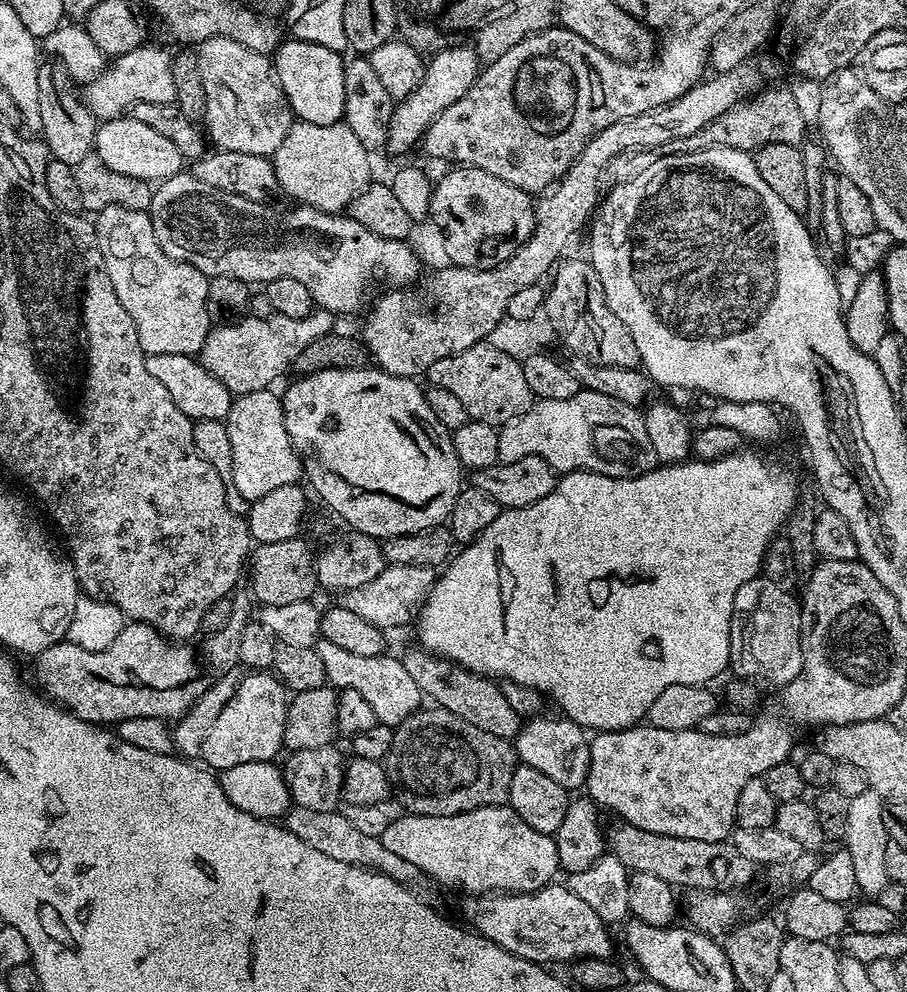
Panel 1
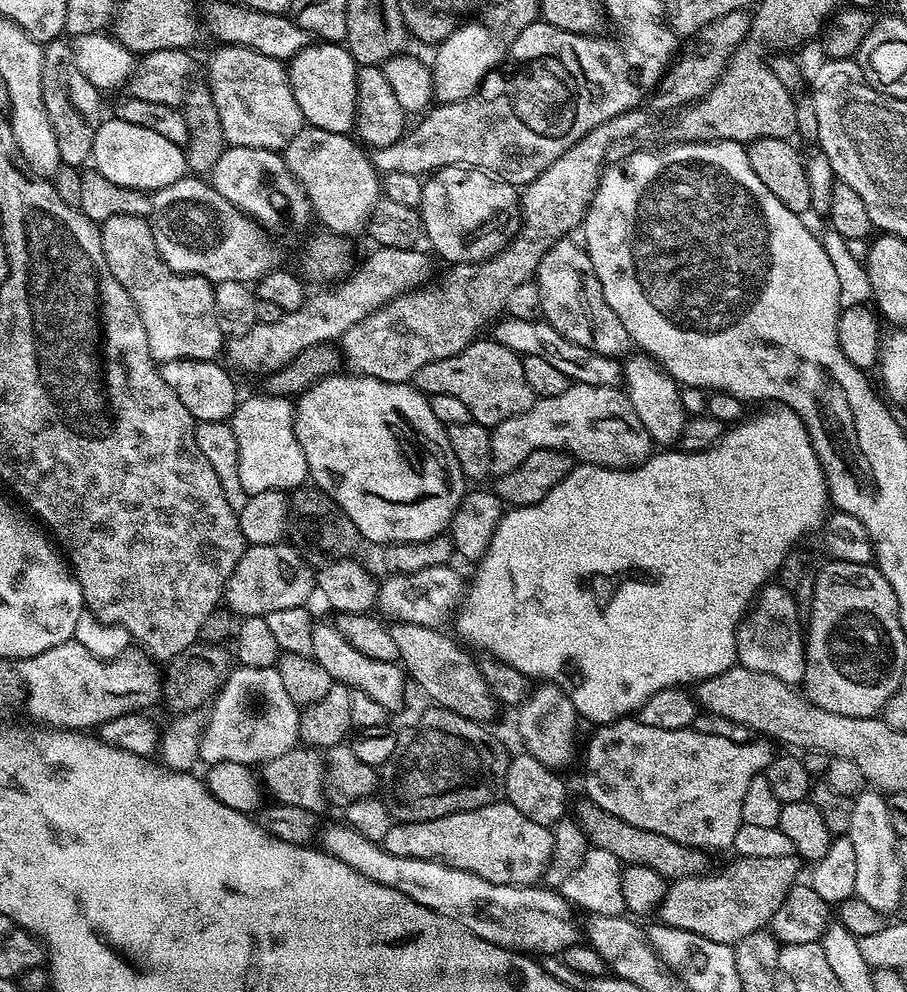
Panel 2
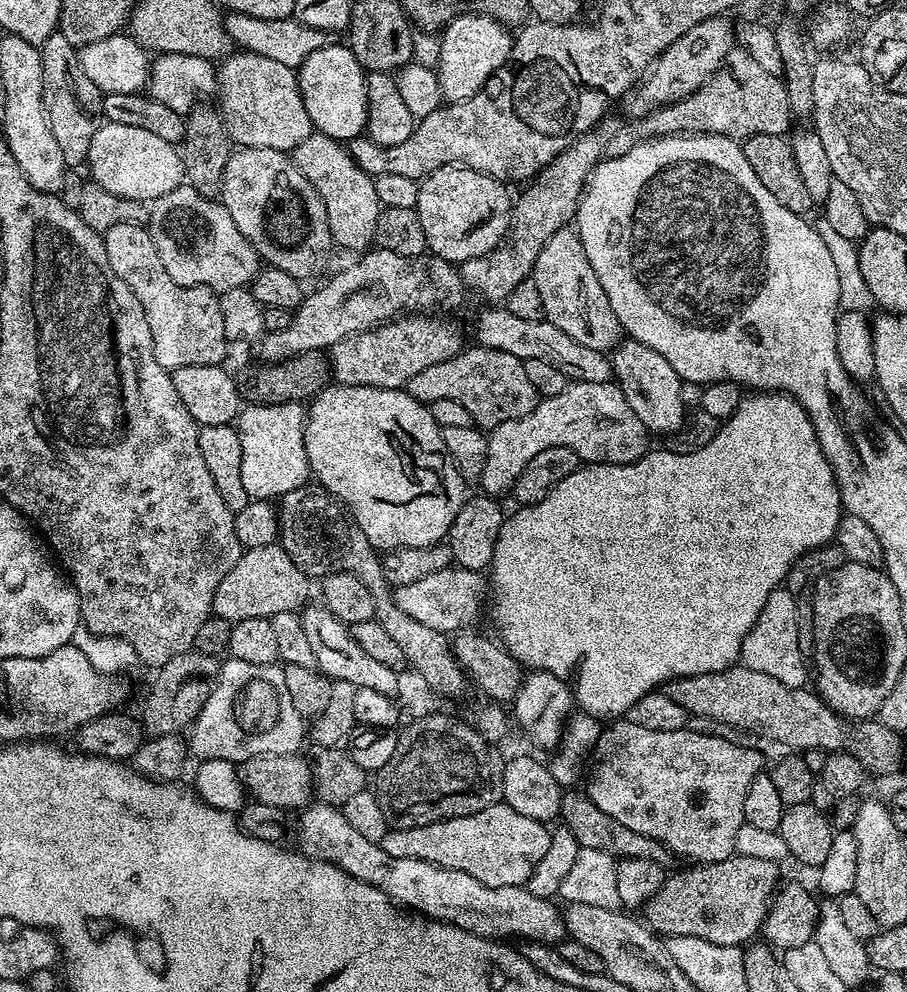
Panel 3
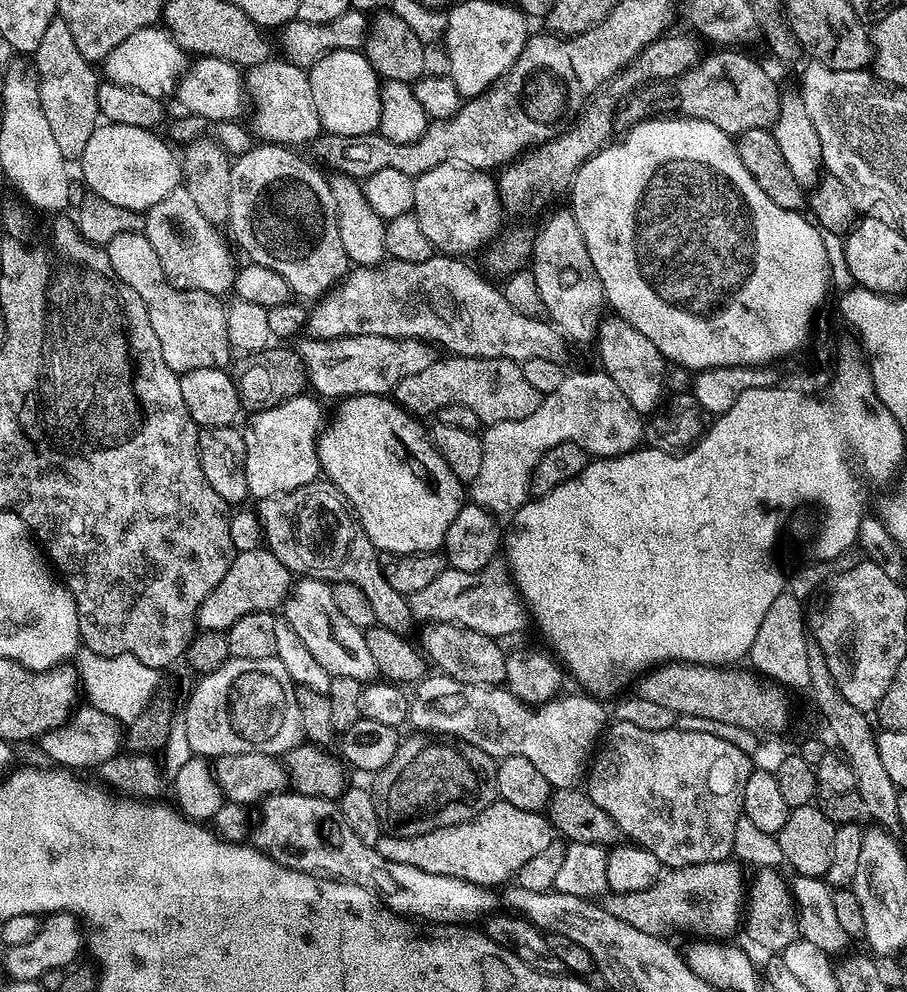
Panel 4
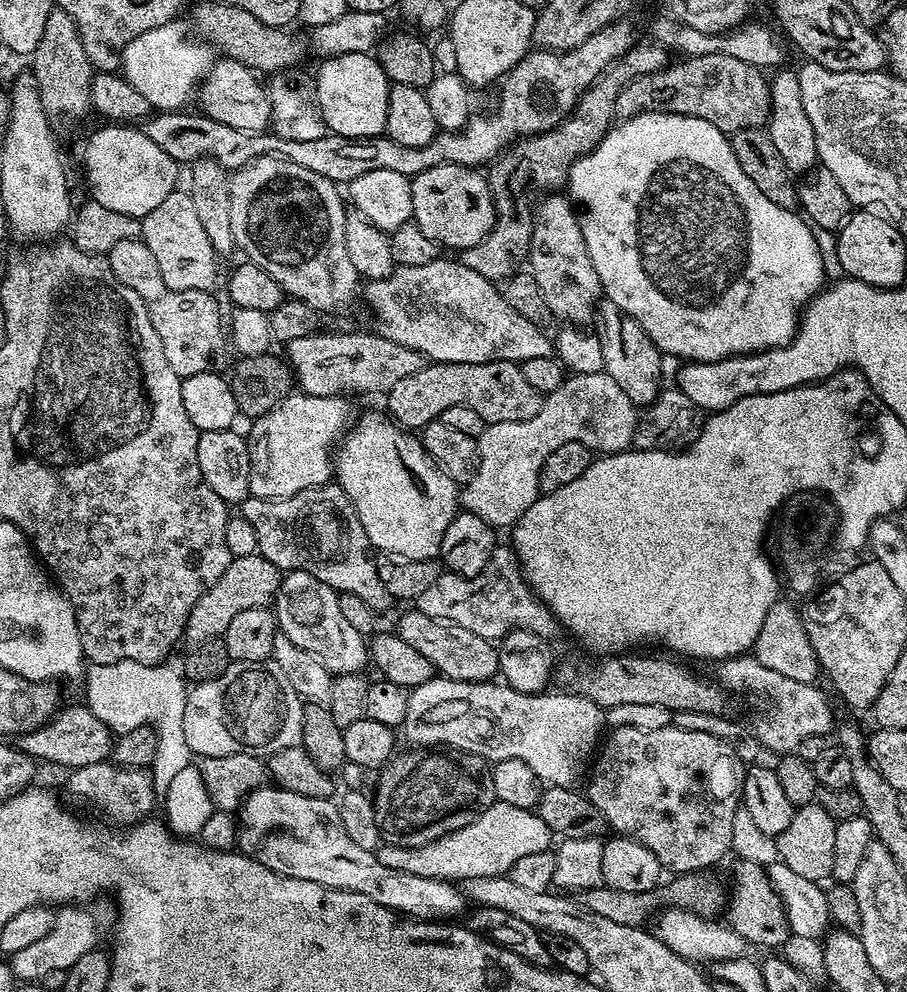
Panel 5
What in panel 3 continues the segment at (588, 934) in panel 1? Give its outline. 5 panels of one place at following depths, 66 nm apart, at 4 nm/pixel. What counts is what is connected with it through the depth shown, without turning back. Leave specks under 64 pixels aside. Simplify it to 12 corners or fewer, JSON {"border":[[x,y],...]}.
{"border":[[331,804],[299,816],[299,851],[397,905],[489,938],[565,939],[527,887],[386,854]]}

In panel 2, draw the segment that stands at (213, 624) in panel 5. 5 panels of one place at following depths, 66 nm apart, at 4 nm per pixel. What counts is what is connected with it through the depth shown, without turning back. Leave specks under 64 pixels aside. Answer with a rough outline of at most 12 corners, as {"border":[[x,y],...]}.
{"border":[[288,542],[248,544],[224,588],[237,617],[305,607],[311,568]]}

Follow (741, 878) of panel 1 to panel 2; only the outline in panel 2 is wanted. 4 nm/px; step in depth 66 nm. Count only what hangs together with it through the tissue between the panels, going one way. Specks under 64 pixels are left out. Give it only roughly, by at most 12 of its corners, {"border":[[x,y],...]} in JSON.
{"border":[[584,798],[589,845],[669,882],[709,871],[705,849],[642,830]]}

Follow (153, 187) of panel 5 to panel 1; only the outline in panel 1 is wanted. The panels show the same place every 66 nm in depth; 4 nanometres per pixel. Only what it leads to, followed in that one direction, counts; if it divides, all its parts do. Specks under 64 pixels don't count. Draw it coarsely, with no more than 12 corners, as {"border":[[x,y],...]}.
{"border":[[131,116],[103,121],[94,150],[120,174],[159,182],[177,147]]}

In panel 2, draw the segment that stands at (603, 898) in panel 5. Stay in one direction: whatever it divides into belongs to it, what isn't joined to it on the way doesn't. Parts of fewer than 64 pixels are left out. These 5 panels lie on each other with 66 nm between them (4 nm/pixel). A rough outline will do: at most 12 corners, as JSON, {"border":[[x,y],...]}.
{"border":[[733,859],[669,883],[659,923],[736,945],[769,927],[802,861]]}

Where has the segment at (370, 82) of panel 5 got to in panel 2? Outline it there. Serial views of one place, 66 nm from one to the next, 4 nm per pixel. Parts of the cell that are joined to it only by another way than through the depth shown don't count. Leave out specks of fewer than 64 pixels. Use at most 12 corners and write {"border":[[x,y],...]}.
{"border":[[312,42],[287,65],[311,127],[353,131],[357,62]]}

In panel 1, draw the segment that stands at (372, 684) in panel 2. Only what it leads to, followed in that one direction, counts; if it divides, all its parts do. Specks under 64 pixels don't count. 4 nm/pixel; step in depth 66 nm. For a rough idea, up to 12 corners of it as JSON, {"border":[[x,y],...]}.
{"border":[[317,640],[327,683],[358,690],[379,723],[421,711],[403,659],[362,658]]}

